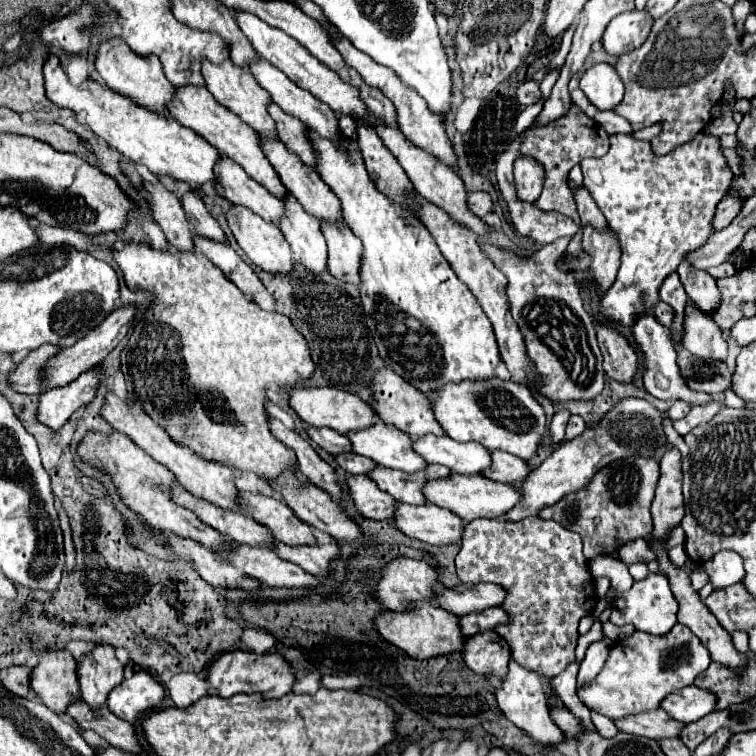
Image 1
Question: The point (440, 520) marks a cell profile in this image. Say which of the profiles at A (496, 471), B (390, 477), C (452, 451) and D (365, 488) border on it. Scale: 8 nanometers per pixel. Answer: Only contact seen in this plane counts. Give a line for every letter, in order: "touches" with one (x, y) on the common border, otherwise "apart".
A: apart
B: touches (412, 504)
C: apart
D: touches (394, 511)

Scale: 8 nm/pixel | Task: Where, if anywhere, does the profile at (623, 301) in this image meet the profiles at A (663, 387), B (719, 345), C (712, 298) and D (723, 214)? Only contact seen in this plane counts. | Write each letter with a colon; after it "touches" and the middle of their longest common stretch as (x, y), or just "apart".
A: touches (639, 314)
B: apart
C: touches (679, 263)
D: touches (715, 210)

